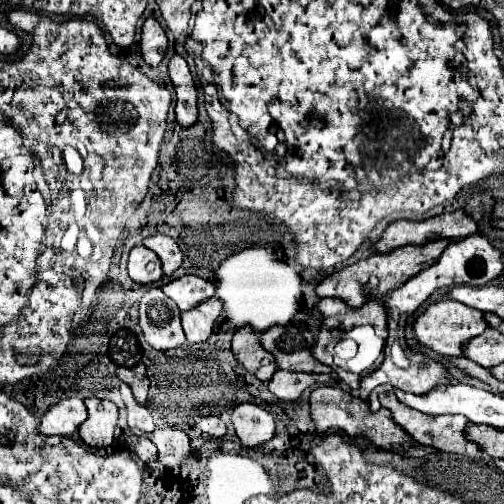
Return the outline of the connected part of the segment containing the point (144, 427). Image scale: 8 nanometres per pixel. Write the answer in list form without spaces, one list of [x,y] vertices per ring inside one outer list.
[[[120,384],[120,392],[122,392],[124,404],[126,404],[126,412],[128,412],[128,426],[138,428],[142,432],[154,432],[156,426],[154,426],[154,418],[152,418],[150,410],[134,400],[134,396],[126,384]]]

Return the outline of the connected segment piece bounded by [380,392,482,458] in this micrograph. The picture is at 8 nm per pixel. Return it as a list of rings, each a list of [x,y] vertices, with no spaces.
[[[388,392],[380,394],[380,404],[392,412],[394,422],[406,434],[410,434],[418,444],[436,448],[438,452],[454,452],[454,454],[462,454],[462,456],[470,456],[470,458],[482,458],[482,450],[478,450],[478,446],[468,442],[464,436],[464,428],[468,424],[466,418],[462,418],[462,416],[428,416],[428,414],[422,414],[418,410],[410,410],[406,406],[402,406],[398,402],[398,398],[394,394],[388,394]]]

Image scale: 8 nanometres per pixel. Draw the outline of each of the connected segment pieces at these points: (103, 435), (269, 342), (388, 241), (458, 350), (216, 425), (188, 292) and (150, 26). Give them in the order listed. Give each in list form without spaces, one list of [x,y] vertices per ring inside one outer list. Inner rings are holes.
[[[86,398],[88,420],[78,428],[80,438],[90,448],[106,448],[114,440],[114,428],[118,422],[118,408],[110,400]]]
[[[288,324],[266,330],[260,336],[260,344],[276,358],[276,364],[282,370],[330,374],[332,372],[330,366],[322,368],[322,362],[318,362],[310,354],[310,346],[314,344],[314,338],[316,338],[314,330]]]
[[[462,210],[450,212],[450,214],[440,214],[422,222],[412,222],[412,220],[396,220],[388,224],[380,240],[374,244],[374,250],[378,254],[388,254],[396,248],[414,244],[414,246],[426,246],[428,242],[436,238],[464,238],[476,232],[476,222],[464,214]]]
[[[446,300],[446,302],[436,302],[436,304],[426,306],[426,310],[414,320],[412,328],[414,328],[414,338],[424,348],[430,348],[430,350],[444,354],[444,356],[462,356],[462,344],[466,340],[482,334],[488,326],[486,326],[480,310],[474,310],[470,306],[462,306],[460,302]]]
[[[206,416],[196,426],[198,426],[200,432],[216,436],[216,438],[222,438],[226,434],[226,424],[220,418],[216,418],[216,416]]]
[[[180,276],[168,284],[162,286],[164,294],[176,302],[176,306],[184,312],[194,308],[198,302],[214,296],[214,284],[200,278],[200,276]]]
[[[148,18],[142,26],[142,40],[140,40],[142,56],[150,66],[158,66],[166,54],[168,38],[164,28],[156,18]]]

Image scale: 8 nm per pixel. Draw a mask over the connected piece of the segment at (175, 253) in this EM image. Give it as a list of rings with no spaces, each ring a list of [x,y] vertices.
[[[164,234],[148,236],[144,240],[144,246],[158,254],[158,258],[162,262],[162,270],[164,270],[166,276],[170,276],[174,270],[180,268],[180,264],[182,264],[182,252],[180,252],[176,240],[172,240],[170,236],[164,236]]]

